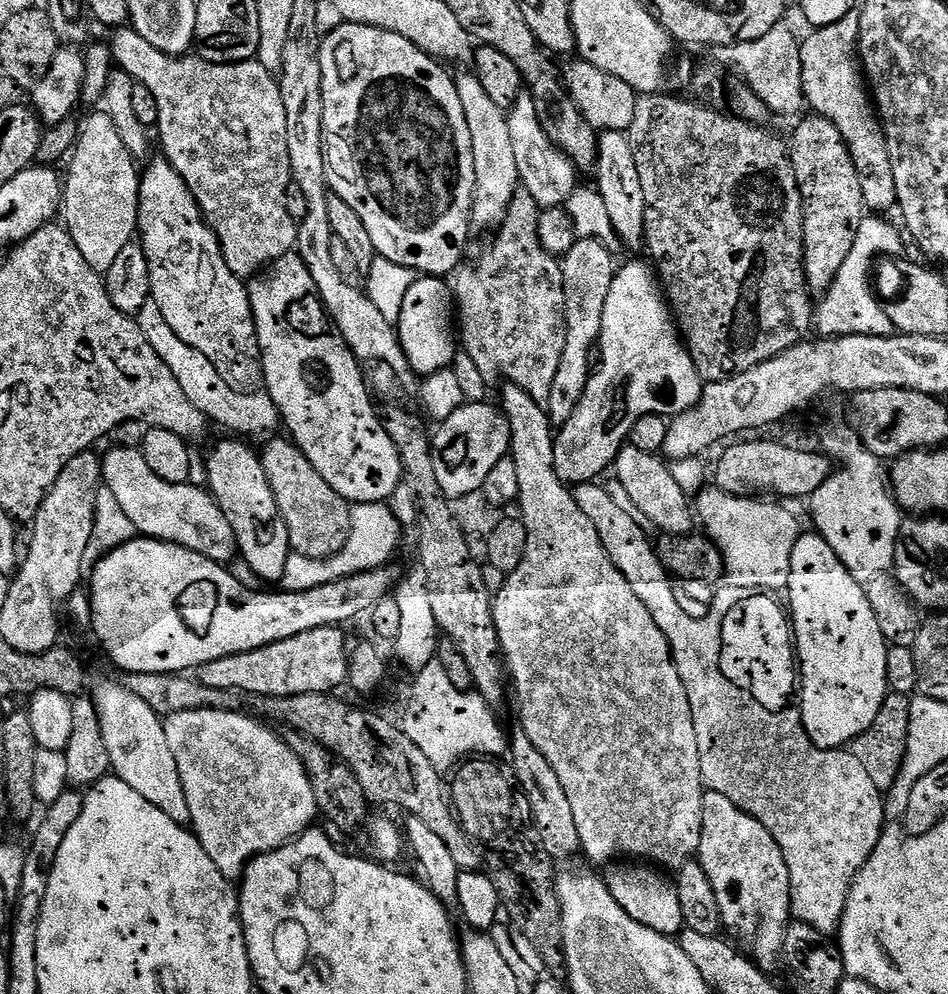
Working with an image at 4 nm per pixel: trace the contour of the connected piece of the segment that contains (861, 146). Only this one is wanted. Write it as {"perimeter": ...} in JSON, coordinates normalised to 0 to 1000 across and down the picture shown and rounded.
{"perimeter":[[[900,10],[892,14],[892,18],[884,18],[884,22],[853,33],[844,45],[847,100],[860,116],[869,117],[884,127],[884,135],[888,135],[897,151],[897,159],[901,159],[901,171],[905,171],[912,210],[924,215],[937,215],[932,213],[946,208],[943,167],[939,167],[932,127],[909,71],[907,13]]]}

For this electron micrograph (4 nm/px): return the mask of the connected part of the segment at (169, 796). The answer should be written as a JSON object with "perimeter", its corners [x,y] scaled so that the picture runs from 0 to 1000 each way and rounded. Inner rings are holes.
{"perimeter":[[[126,683],[110,684],[95,697],[95,703],[101,710],[101,717],[108,730],[108,746],[112,746],[112,759],[116,759],[117,776],[126,785],[133,787],[133,791],[146,795],[154,807],[167,811],[171,819],[184,823],[184,827],[198,831],[201,830],[200,813],[196,811],[196,795],[192,795],[192,783],[188,783],[188,770],[184,768],[184,759],[179,756],[179,746],[175,746],[173,724],[146,698],[131,691]]]}

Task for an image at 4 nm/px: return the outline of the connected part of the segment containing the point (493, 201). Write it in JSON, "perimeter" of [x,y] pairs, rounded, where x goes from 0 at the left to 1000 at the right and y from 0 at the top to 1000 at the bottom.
{"perimeter":[[[489,72],[480,77],[483,99],[487,99],[487,111],[492,111],[492,127],[496,127],[496,147],[500,151],[500,179],[502,186],[498,192],[498,225],[501,228],[522,231],[534,219],[534,211],[542,199],[542,195],[550,188],[546,175],[546,163],[542,163],[542,146],[538,143],[538,127],[533,110],[521,107],[513,91],[508,91],[508,82],[497,72]]]}

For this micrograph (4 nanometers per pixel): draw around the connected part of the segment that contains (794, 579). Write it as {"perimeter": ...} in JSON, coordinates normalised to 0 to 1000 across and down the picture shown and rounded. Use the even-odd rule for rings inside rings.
{"perimeter":[[[845,537],[838,557],[833,557],[833,581],[829,593],[842,665],[842,711],[850,738],[859,751],[889,754],[922,726],[931,704],[939,697],[935,682],[935,658],[939,649],[930,634],[926,634],[926,622],[922,622],[922,614],[918,614],[912,589],[900,581],[884,557],[880,557],[864,537],[855,538]]]}

